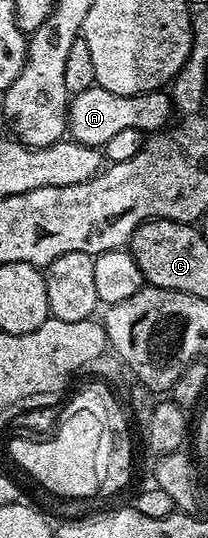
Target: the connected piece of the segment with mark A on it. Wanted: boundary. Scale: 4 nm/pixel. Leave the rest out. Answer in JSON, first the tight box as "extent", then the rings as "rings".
{"extent":[68,86,174,149],"rings":[[[94,86],[71,96],[68,104],[68,135],[73,143],[103,149],[106,141],[110,141],[110,137],[114,137],[122,129],[155,133],[165,130],[173,119],[174,104],[167,90],[147,91],[141,95],[123,95]]]}

